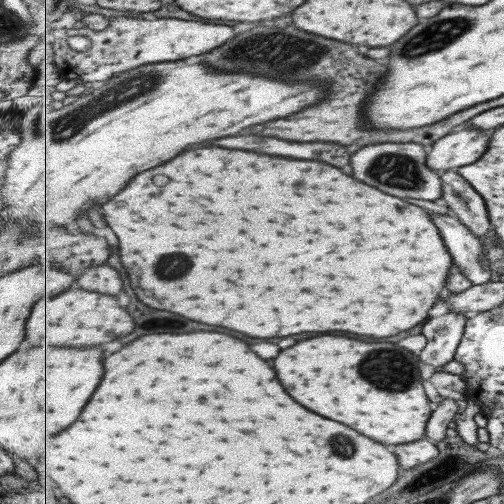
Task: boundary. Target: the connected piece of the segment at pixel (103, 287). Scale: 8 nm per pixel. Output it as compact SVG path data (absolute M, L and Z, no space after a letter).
M105 265L93 266L93 268L80 272L76 285L85 290L111 294L111 296L119 296L125 288L125 282L121 280L119 272L115 268Z

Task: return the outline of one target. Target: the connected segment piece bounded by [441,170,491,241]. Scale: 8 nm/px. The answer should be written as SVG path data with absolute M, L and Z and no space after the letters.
M449 170L441 173L443 181L443 196L455 216L459 216L471 231L483 241L491 230L489 212L481 194L457 172Z

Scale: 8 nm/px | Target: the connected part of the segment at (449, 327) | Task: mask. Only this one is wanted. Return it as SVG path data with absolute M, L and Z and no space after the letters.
M447 313L433 317L425 326L422 333L427 337L428 344L420 354L420 359L436 371L443 371L446 364L455 360L457 348L463 340L468 314Z

